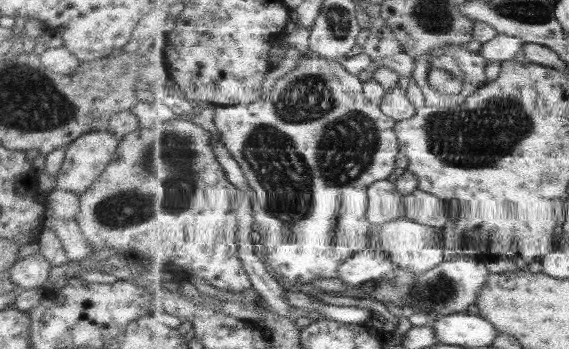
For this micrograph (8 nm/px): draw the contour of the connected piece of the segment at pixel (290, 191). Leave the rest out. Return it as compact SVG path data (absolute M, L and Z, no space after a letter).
M312 52L301 55L299 65L289 71L281 80L276 82L271 94L263 100L251 104L241 104L237 106L215 106L214 125L220 133L223 144L227 151L231 153L233 159L241 165L246 174L247 183L255 191L256 202L253 205L253 217L259 224L261 244L265 248L265 258L267 264L271 266L273 272L281 276L282 286L288 288L294 284L307 284L317 278L339 278L340 268L353 258L355 254L361 253L368 248L370 230L373 225L368 219L369 188L375 182L394 178L395 160L399 154L399 142L395 134L396 119L390 118L379 105L369 102L365 98L364 82L359 80L359 76L351 74L343 63L332 62L321 58L319 54Z

